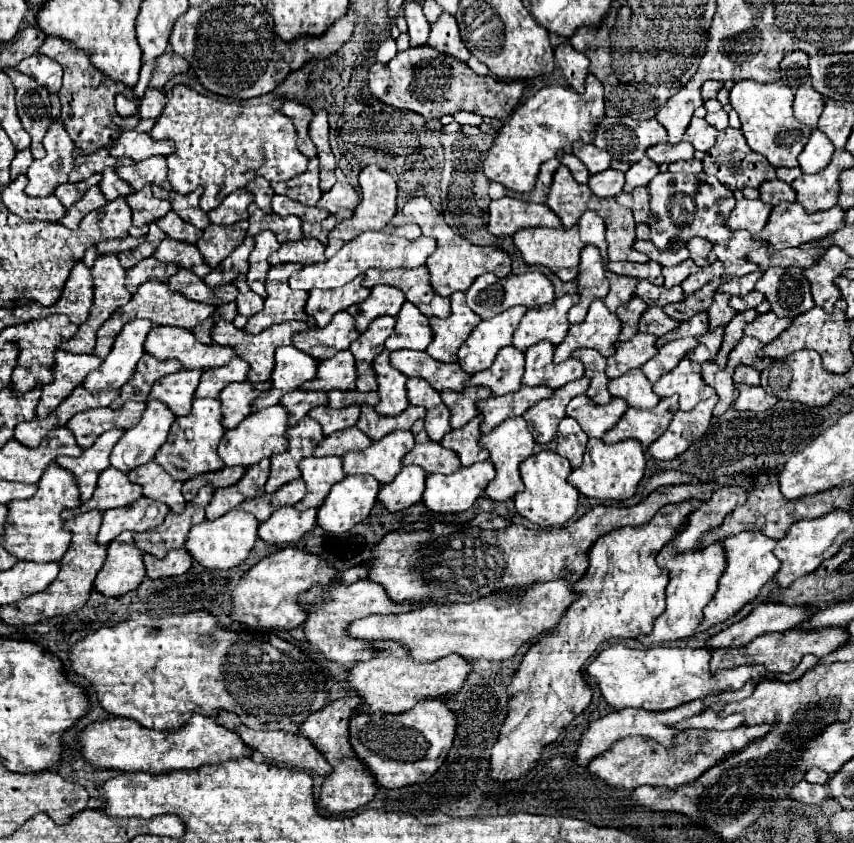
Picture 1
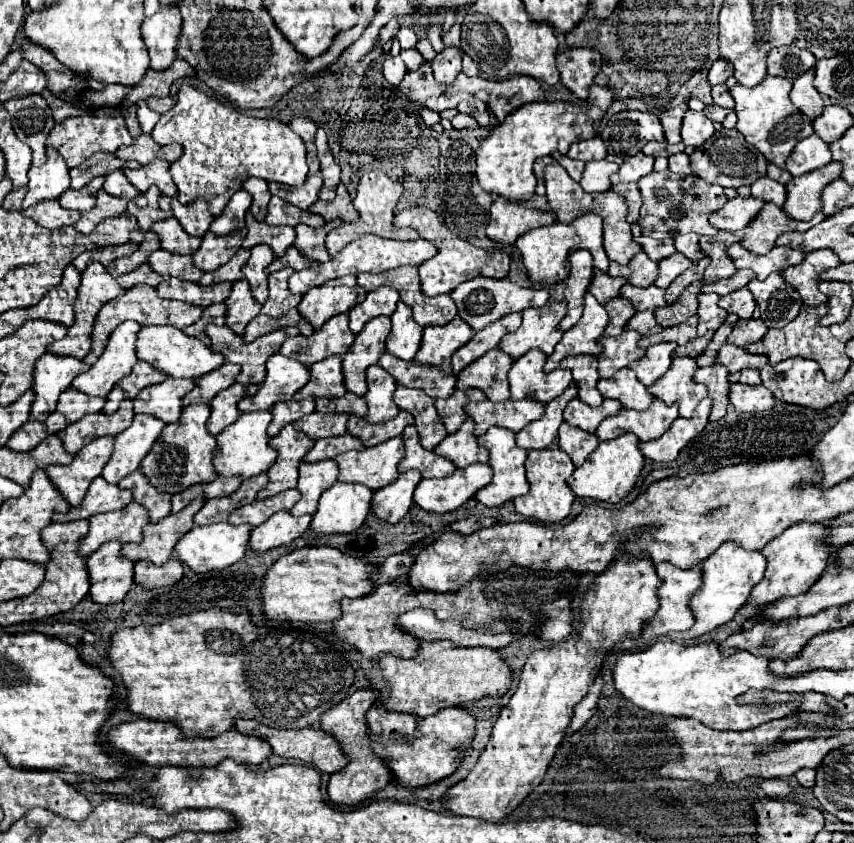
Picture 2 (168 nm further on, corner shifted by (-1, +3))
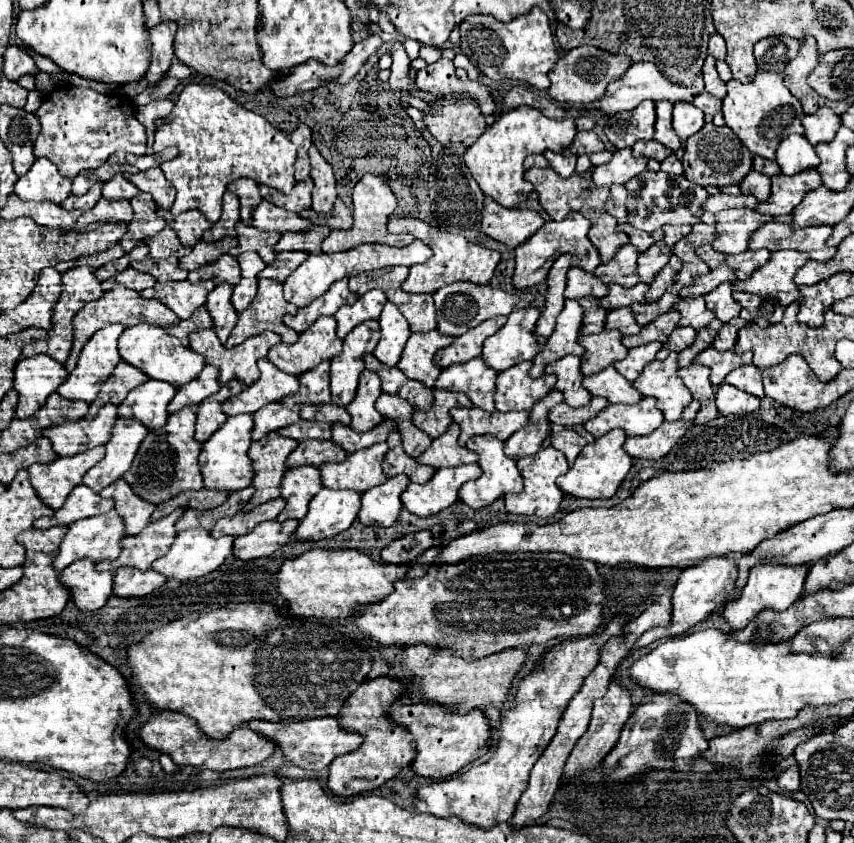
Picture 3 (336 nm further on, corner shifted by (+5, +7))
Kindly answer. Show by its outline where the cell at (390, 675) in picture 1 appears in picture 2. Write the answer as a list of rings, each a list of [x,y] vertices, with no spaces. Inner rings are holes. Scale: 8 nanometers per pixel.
[[[421,642],[419,654],[411,660],[385,654],[381,658],[381,672],[383,678],[391,684],[391,696],[389,700],[385,700],[385,708],[393,712],[417,714],[423,718],[437,714],[443,708],[463,706],[467,702],[481,700],[485,696],[493,696],[493,698],[503,696],[511,686],[511,668],[505,660],[501,660],[499,652],[491,648],[463,648],[463,646],[455,646],[453,642]]]

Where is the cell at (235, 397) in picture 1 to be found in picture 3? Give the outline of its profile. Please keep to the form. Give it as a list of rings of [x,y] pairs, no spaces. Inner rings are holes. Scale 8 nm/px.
[[[207,398],[197,408],[197,428],[195,438],[199,442],[209,440],[209,436],[219,430],[219,426],[227,420],[227,414],[221,410],[221,402],[217,398]]]

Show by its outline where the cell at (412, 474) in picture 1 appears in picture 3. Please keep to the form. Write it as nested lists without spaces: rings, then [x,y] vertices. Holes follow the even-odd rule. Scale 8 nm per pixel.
[[[401,474],[401,476],[393,476],[387,482],[363,492],[359,520],[367,526],[371,524],[391,526],[403,508],[401,494],[407,488],[407,484],[409,484],[409,478]]]

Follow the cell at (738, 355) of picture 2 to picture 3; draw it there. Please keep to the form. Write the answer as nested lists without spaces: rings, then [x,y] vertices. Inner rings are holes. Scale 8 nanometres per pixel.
[[[711,346],[707,350],[703,350],[697,358],[699,364],[705,364],[711,368],[711,382],[713,384],[721,384],[723,378],[737,366],[743,364],[743,356],[735,354],[735,352],[719,352],[713,350]]]

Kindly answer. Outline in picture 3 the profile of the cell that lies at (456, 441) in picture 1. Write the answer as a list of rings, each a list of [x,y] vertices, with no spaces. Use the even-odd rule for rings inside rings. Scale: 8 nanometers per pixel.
[[[453,422],[449,430],[433,440],[433,444],[417,458],[417,462],[435,468],[455,468],[461,464],[477,462],[477,454],[459,444],[459,426]]]

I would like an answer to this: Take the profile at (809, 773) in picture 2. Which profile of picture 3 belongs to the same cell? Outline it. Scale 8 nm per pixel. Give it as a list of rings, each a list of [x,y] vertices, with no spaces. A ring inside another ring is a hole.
[[[793,764],[791,768],[787,768],[779,778],[777,784],[781,790],[799,790],[799,766]]]

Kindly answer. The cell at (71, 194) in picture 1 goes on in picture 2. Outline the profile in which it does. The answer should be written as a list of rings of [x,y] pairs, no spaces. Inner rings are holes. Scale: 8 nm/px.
[[[99,176],[99,178],[93,178],[83,190],[67,190],[67,194],[63,194],[63,198],[59,198],[61,206],[67,210],[79,210],[79,212],[91,210],[95,206],[95,198],[97,198],[97,192],[101,190],[103,182],[105,182],[105,178]]]

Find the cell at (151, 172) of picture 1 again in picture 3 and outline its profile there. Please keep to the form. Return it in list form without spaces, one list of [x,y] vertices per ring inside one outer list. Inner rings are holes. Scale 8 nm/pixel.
[[[149,168],[145,172],[137,172],[137,174],[127,174],[125,176],[129,182],[133,182],[141,192],[149,192],[153,196],[153,200],[157,202],[157,206],[163,208],[171,208],[173,198],[175,198],[175,190],[173,186],[167,182],[167,178],[163,176],[161,168]]]

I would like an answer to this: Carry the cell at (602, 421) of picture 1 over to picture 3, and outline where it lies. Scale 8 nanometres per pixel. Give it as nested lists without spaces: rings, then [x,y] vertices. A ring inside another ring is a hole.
[[[597,396],[587,406],[581,406],[581,408],[571,408],[565,402],[561,402],[555,408],[551,408],[549,420],[551,420],[551,424],[561,424],[561,426],[585,424],[587,420],[591,420],[593,416],[597,416],[607,404],[609,402],[605,398],[597,398]]]

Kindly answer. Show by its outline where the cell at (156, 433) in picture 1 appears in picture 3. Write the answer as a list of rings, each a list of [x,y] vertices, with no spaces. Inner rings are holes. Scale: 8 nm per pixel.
[[[119,418],[113,426],[111,440],[105,444],[105,448],[107,448],[105,458],[101,462],[97,462],[85,474],[83,484],[93,488],[95,492],[99,492],[105,486],[109,486],[111,482],[119,480],[125,474],[125,470],[129,470],[129,466],[137,454],[137,448],[147,434],[149,434],[149,430],[145,426],[141,426],[141,422]]]

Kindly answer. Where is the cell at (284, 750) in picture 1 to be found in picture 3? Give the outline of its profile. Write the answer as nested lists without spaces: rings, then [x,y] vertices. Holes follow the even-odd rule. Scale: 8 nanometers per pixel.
[[[337,718],[301,720],[301,722],[293,722],[293,724],[271,724],[271,722],[265,722],[265,720],[249,720],[245,726],[255,730],[257,734],[269,738],[271,742],[275,742],[283,750],[283,756],[289,762],[293,762],[301,768],[309,768],[309,770],[323,770],[337,756],[349,754],[349,752],[353,752],[361,746],[361,736],[341,730],[339,724],[337,724]]]

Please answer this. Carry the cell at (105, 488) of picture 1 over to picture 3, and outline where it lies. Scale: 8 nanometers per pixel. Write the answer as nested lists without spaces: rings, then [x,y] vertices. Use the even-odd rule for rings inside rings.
[[[79,484],[73,490],[73,494],[67,496],[65,504],[59,510],[55,510],[55,516],[53,518],[39,518],[35,522],[35,528],[49,528],[49,526],[57,526],[57,524],[69,526],[75,520],[105,514],[111,508],[113,508],[113,500],[101,498],[101,494],[97,494],[95,490],[89,490],[85,484]]]

